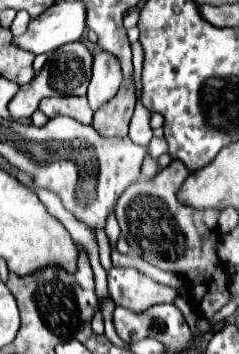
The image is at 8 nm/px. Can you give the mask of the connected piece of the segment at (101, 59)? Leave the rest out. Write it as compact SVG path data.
M96 52L94 54L94 68L92 80L88 86L88 102L92 110L98 110L106 100L112 100L122 84L122 68L116 56L110 52Z

